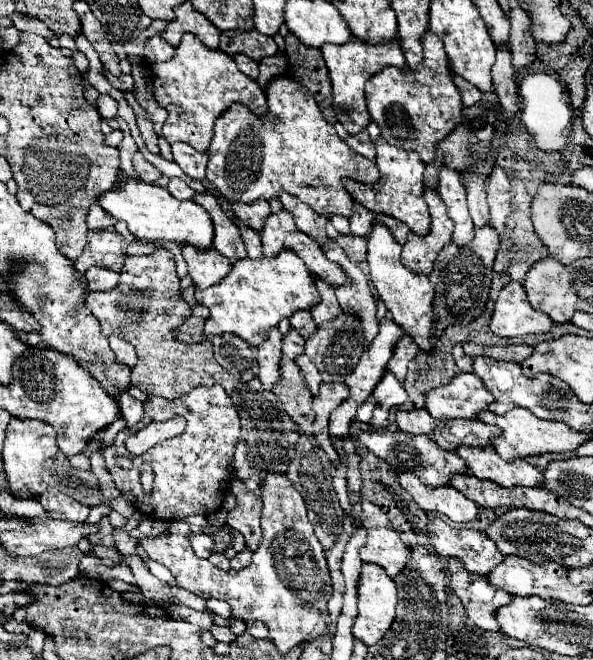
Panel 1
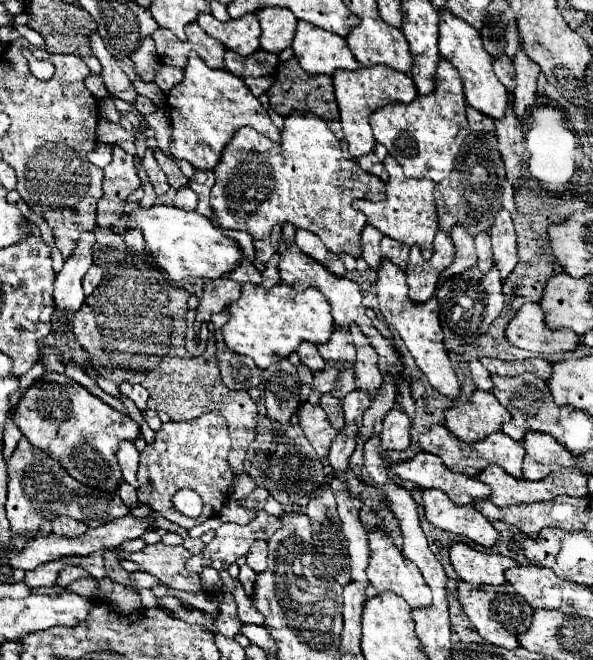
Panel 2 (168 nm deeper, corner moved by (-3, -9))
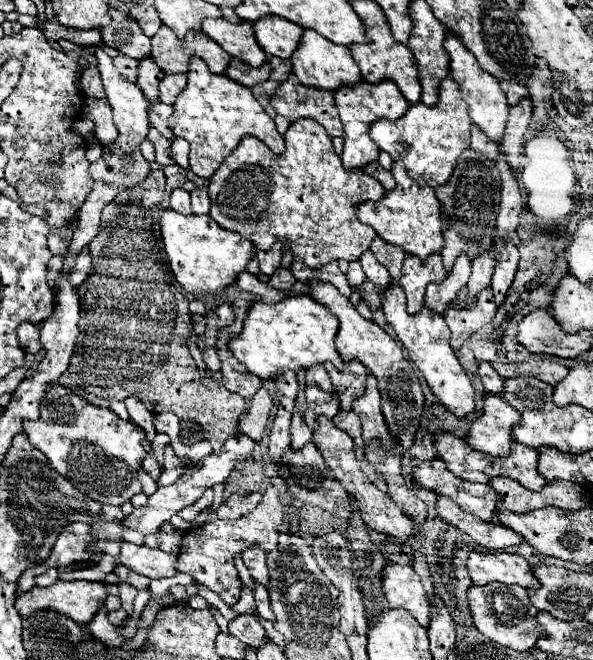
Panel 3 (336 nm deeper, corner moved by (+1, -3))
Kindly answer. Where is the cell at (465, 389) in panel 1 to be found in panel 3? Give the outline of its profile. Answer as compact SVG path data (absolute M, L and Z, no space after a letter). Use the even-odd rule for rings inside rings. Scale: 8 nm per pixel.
M484 393L484 413L470 425L466 443L472 449L504 457L510 451L510 429L516 423L520 423L520 413L516 409L500 395Z

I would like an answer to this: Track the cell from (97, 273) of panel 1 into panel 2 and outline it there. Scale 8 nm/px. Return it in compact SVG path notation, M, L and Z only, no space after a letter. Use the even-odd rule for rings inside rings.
M92 265L92 267L86 271L86 275L84 275L84 293L86 293L86 295L90 295L90 293L98 287L98 283L102 281L102 277L104 277L102 267Z

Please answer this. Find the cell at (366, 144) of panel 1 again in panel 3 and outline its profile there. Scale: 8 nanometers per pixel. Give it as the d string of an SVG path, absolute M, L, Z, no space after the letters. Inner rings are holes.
M372 161L372 163L368 163L366 167L364 167L364 173L366 175L372 175L376 181L380 181L382 185L384 185L384 189L394 189L394 177L390 175L390 171L386 171L386 169L382 169L380 165L378 165L378 161Z

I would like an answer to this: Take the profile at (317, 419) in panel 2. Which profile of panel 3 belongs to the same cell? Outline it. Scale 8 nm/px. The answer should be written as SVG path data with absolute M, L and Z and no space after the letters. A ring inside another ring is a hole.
M316 417L316 429L312 431L312 443L318 447L318 451L322 453L328 469L334 473L334 477L342 483L342 487L358 501L358 511L364 519L364 523L368 527L372 527L374 531L380 531L380 533L386 533L386 535L392 535L396 537L400 543L406 543L412 535L418 533L418 527L414 527L414 521L410 517L406 517L398 505L390 499L388 493L380 491L358 467L356 459L354 459L354 443L352 439L340 431L338 427L334 427L334 423L326 417Z

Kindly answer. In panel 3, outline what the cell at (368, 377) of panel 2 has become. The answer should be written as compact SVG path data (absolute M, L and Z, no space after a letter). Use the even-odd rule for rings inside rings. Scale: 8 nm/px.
M366 373L366 389L360 397L352 401L352 411L362 419L362 437L364 439L380 437L384 449L390 449L388 425L384 421L380 407L380 391L376 377L372 377L372 373Z

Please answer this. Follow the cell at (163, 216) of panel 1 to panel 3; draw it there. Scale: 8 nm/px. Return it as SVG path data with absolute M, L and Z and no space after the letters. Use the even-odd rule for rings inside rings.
M160 209L160 231L164 249L176 281L190 293L214 293L230 283L246 269L254 255L254 245L238 233L220 229L210 215L182 215L174 209Z

